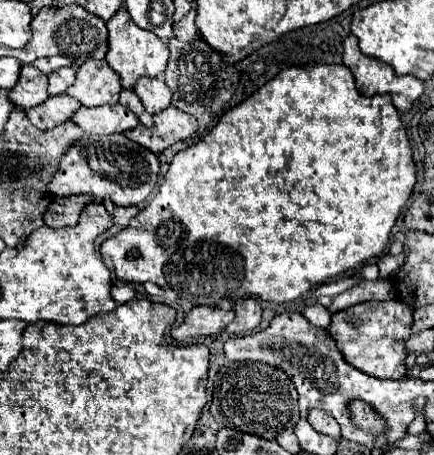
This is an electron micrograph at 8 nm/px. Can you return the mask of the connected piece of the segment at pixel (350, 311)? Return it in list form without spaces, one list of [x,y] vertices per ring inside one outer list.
[[[400,300],[362,302],[332,314],[332,322],[326,330],[334,338],[340,354],[344,356],[344,360],[348,360],[350,366],[374,378],[404,378],[406,376],[404,342],[392,338],[392,334],[390,336],[384,334],[384,326],[386,328],[390,326],[390,330],[394,332],[394,324],[396,324],[394,320],[412,320],[410,312],[408,314],[400,312],[400,306],[404,306],[400,304]]]

